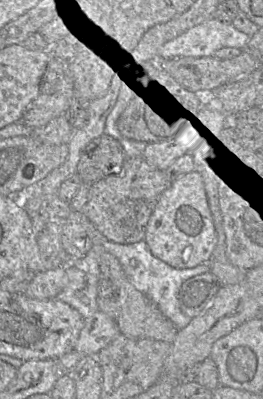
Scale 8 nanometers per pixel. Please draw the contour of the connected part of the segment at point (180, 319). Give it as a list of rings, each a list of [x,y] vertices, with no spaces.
[[[145,240],[130,244],[120,244],[112,241],[105,241],[103,245],[93,245],[91,250],[83,258],[70,259],[68,265],[73,265],[76,268],[99,276],[99,255],[101,252],[107,251],[113,254],[121,263],[126,275],[131,280],[133,285],[146,294],[161,310],[161,312],[178,330],[186,327],[191,317],[185,315],[180,308],[178,294],[182,284],[189,278],[210,271],[209,262],[199,264],[193,268],[175,268],[161,259],[157,258],[150,250]]]

